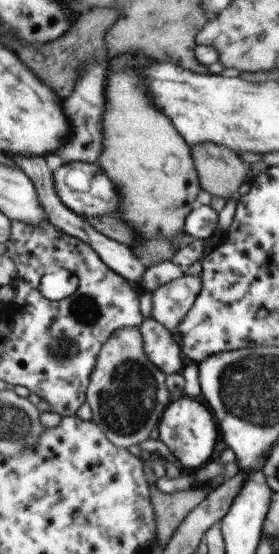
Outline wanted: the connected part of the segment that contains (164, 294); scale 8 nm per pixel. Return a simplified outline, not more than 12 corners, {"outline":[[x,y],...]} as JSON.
{"outline":[[183,274],[152,293],[151,317],[170,332],[200,294]]}

